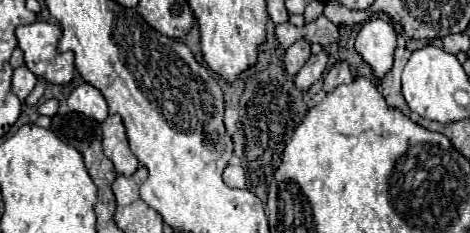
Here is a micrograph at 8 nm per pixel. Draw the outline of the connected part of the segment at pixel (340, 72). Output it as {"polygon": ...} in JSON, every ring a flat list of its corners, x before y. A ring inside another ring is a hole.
{"polygon":[[339,60,339,62,335,62,331,68,329,68,329,72,327,72,327,76,325,76,325,92,327,90,333,90,335,86,339,86,339,84,343,84,343,82,351,82,351,72,349,72,349,64,345,62,345,60]]}

